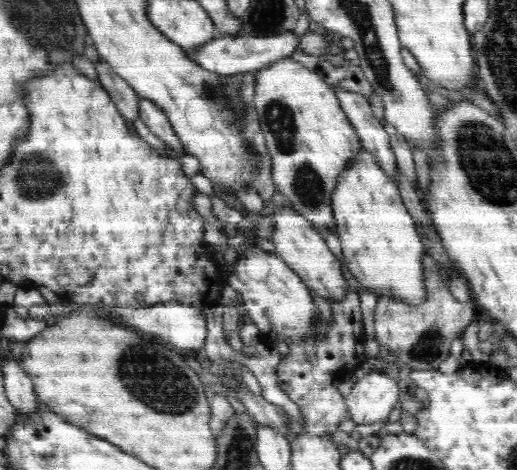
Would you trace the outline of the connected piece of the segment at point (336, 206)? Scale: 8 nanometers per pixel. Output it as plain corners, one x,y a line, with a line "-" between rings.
362,150
356,154
338,176
331,195
331,208
335,219
337,234
341,241
343,258
356,281
361,285
361,291
371,291
377,296
398,298
406,304
418,305
426,299
424,268
422,256
426,256
421,237
416,231
412,215
402,202
399,189
394,180
378,166
374,154

